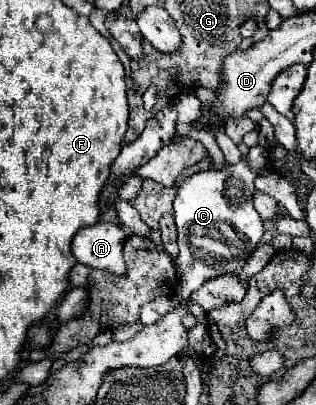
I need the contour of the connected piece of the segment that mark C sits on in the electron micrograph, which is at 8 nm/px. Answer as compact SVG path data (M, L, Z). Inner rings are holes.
M252 147L248 153L248 161L238 161L236 165L226 165L222 169L208 169L188 177L174 199L174 217L178 227L178 245L180 255L176 257L178 271L178 299L184 303L190 315L196 317L196 325L188 329L188 343L196 349L202 363L208 363L214 355L214 345L208 335L206 313L190 302L190 295L202 287L212 277L224 273L238 273L252 251L258 247L264 227L260 215L252 205L254 195L254 179L258 169L266 165L266 155L262 147Z

